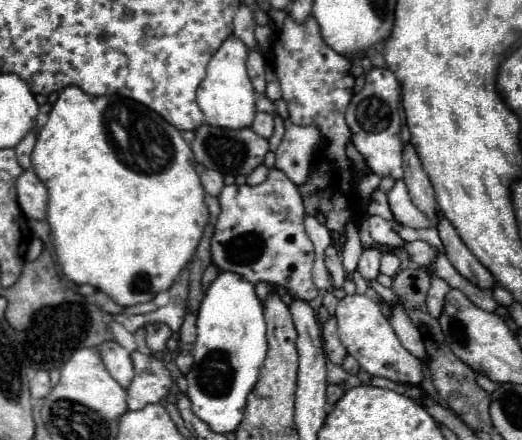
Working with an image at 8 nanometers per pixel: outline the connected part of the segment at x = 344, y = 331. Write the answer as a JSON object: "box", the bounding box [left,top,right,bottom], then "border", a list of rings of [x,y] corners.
{"box":[335,294,425,384],"border":[[[361,294],[345,296],[337,304],[335,318],[337,318],[341,344],[361,364],[365,372],[369,372],[371,376],[389,378],[399,384],[421,384],[425,364],[401,346],[397,334],[393,332],[389,320],[383,316],[377,302]]]}

